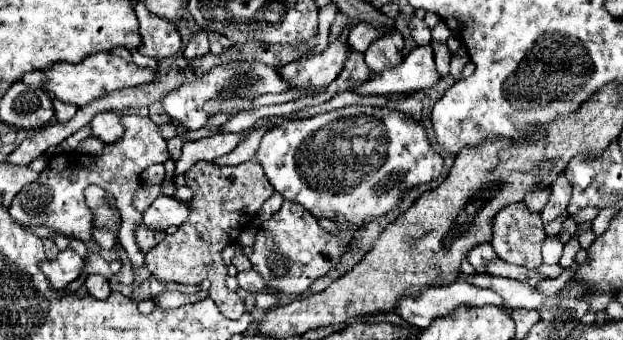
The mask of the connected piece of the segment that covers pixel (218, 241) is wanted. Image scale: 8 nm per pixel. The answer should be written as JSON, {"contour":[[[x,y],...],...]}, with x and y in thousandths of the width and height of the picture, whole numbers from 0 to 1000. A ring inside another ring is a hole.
{"contour":[[[319,474],[297,509],[297,538],[310,562],[303,638],[287,662],[284,685],[265,691],[265,703],[233,750],[233,779],[239,803],[262,832],[316,838],[316,826],[335,821],[335,874],[352,897],[355,921],[364,938],[384,938],[393,921],[393,885],[361,838],[364,779],[355,738],[380,709],[387,674],[400,650],[396,629],[408,635],[419,615],[425,585],[438,568],[438,550],[409,474],[380,491],[345,491],[335,474]]]}

